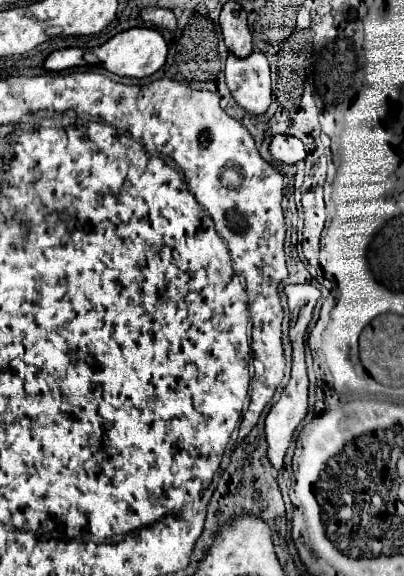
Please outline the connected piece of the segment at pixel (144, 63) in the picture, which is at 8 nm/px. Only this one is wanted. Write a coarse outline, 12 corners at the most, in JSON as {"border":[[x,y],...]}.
{"border":[[131,28],[92,49],[117,76],[147,78],[167,58],[159,30]]}

